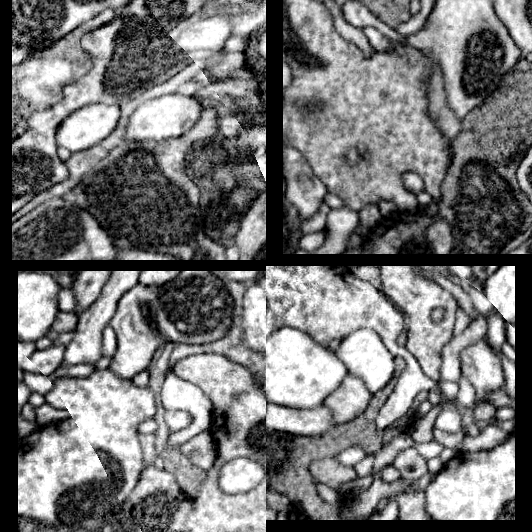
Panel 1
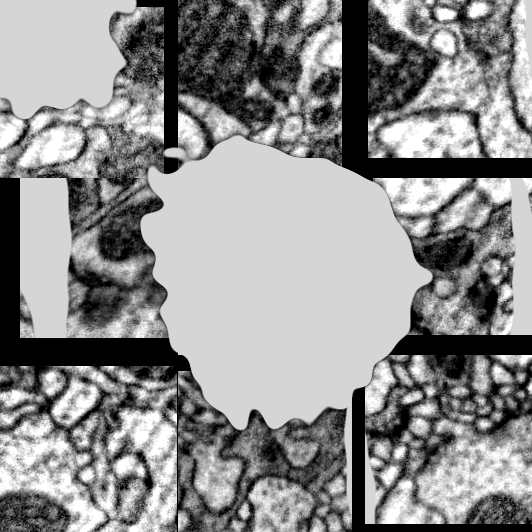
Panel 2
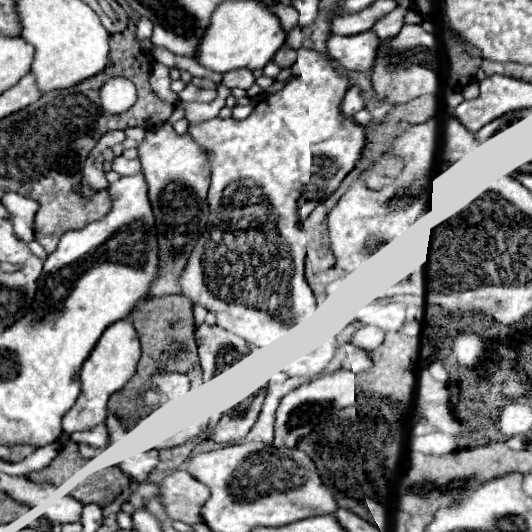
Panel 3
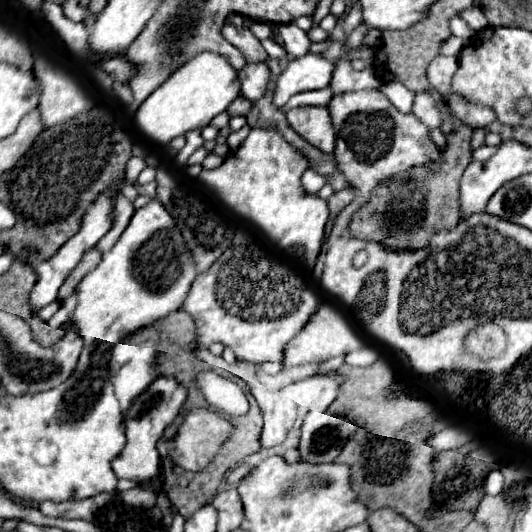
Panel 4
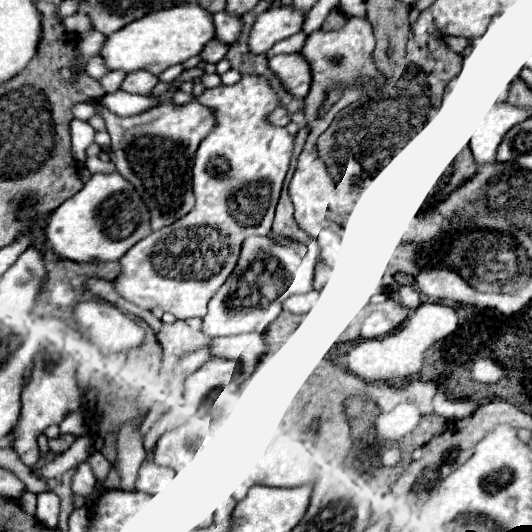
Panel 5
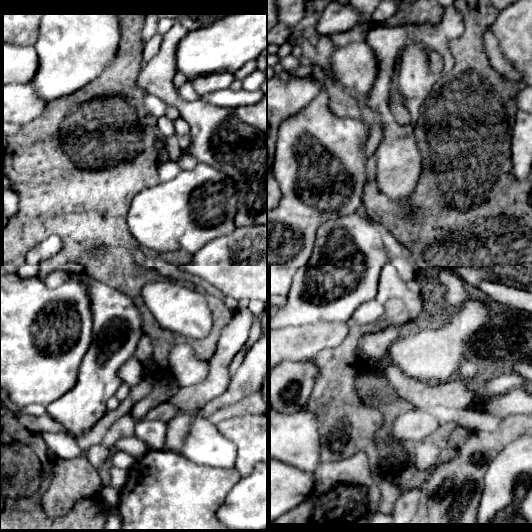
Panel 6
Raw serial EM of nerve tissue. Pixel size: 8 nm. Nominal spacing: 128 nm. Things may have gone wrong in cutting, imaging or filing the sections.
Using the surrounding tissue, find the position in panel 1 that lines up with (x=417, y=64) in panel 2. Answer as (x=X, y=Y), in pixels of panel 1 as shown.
(x=337, y=85)

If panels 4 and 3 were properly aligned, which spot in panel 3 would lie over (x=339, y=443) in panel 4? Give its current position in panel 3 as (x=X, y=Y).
(x=299, y=438)

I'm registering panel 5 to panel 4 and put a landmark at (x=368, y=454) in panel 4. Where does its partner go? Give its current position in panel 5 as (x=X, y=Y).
(x=310, y=400)

